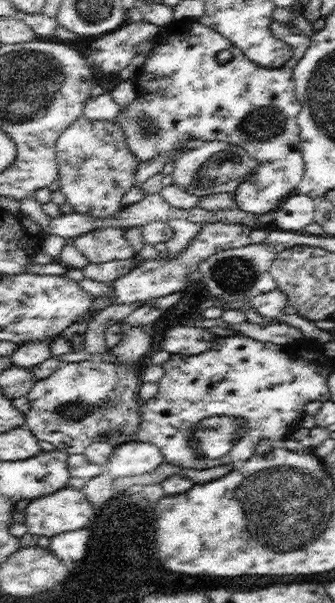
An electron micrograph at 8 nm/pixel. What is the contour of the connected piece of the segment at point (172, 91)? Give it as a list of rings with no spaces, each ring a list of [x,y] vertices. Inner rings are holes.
[[[199,20],[173,21],[161,31],[160,39],[156,41],[144,70],[134,76],[140,92],[136,101],[132,102],[126,111],[122,110],[116,120],[127,132],[129,146],[142,162],[153,160],[160,154],[180,150],[182,146],[190,144],[191,138],[201,138],[205,142],[223,140],[244,146],[257,158],[260,165],[240,184],[236,192],[236,202],[242,209],[252,211],[256,215],[270,210],[277,211],[286,200],[297,193],[308,168],[300,127],[300,114],[304,104],[301,104],[297,96],[295,71],[312,46],[312,37],[305,36],[302,32],[294,33],[290,24],[281,22],[273,23],[272,29],[277,38],[286,40],[294,48],[294,57],[281,68],[261,66],[222,32],[204,25]],[[223,50],[233,52],[233,57],[226,63],[219,62],[219,52]],[[144,116],[154,120],[156,128],[160,128],[161,132],[156,135],[144,132]]]

